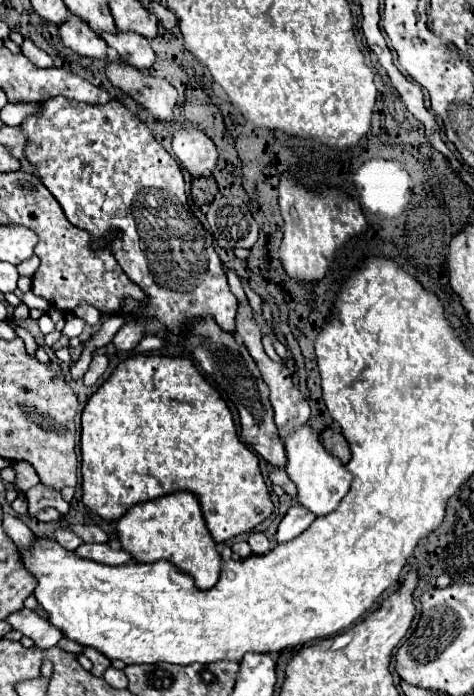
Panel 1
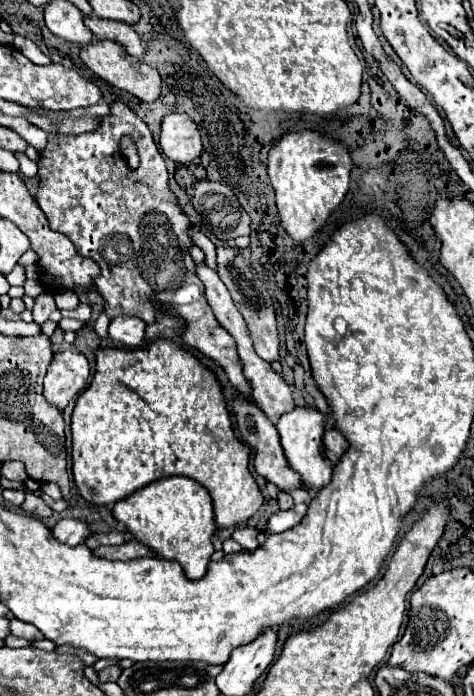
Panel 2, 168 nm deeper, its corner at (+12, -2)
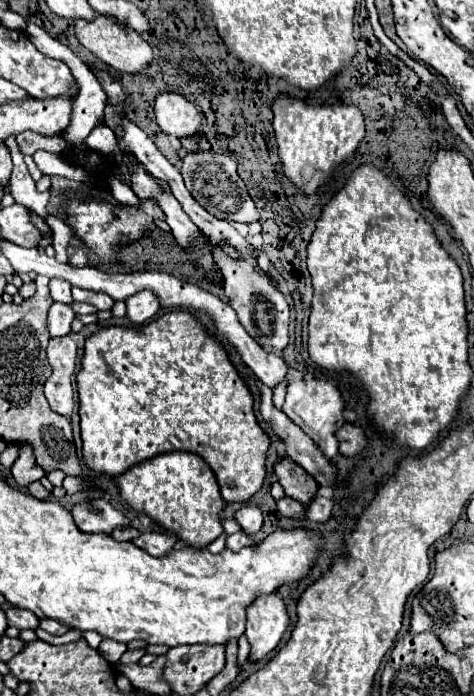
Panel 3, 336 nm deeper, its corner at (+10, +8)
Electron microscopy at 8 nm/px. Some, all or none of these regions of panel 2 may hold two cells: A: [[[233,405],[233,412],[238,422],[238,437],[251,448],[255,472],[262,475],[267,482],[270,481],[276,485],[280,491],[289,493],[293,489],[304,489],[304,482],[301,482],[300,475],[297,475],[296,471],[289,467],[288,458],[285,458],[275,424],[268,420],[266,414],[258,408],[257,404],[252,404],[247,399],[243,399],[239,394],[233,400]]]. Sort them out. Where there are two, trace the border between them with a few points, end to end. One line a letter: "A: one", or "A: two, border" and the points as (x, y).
A: one

